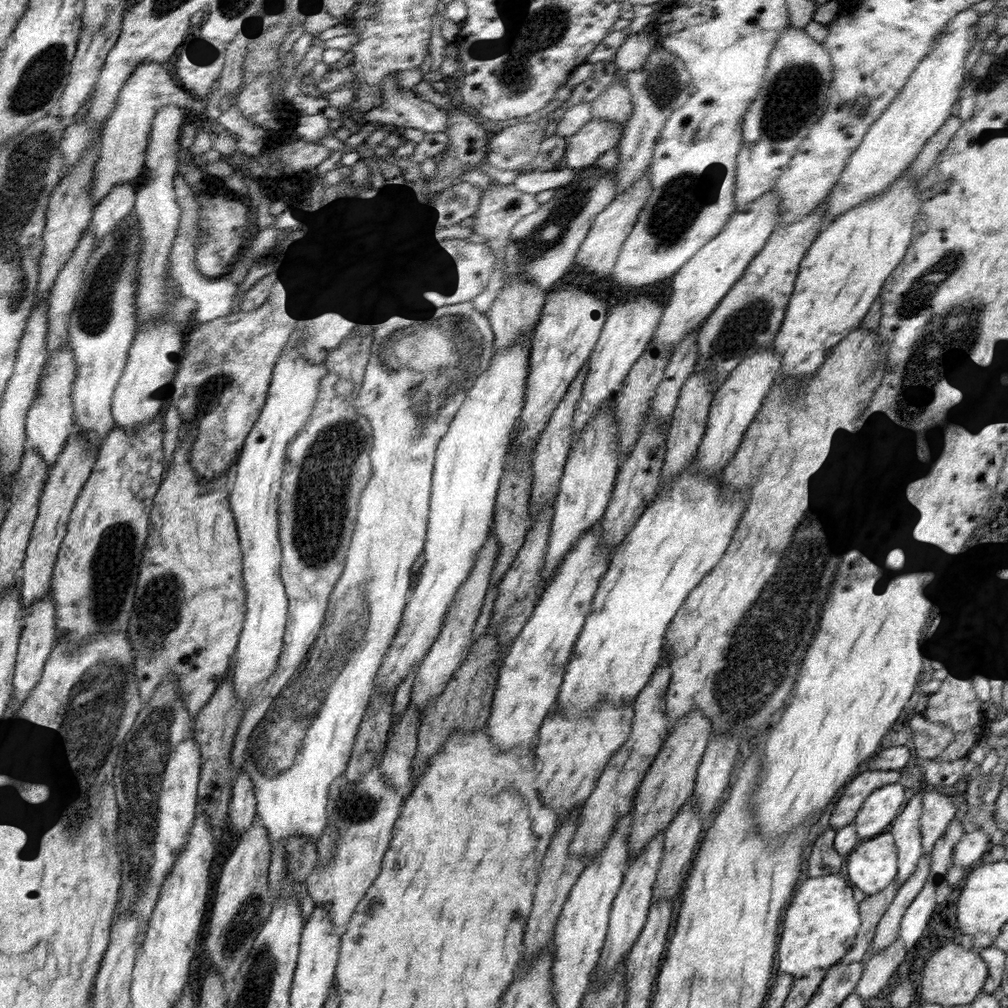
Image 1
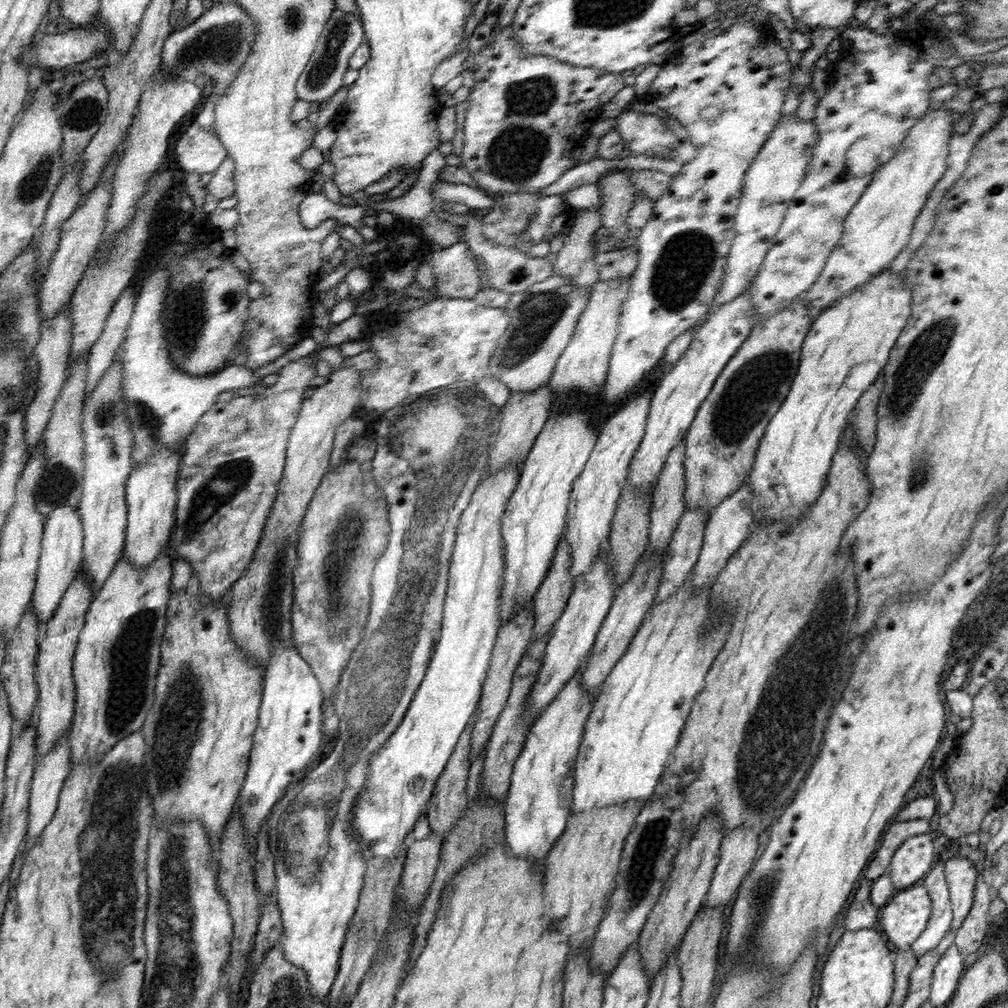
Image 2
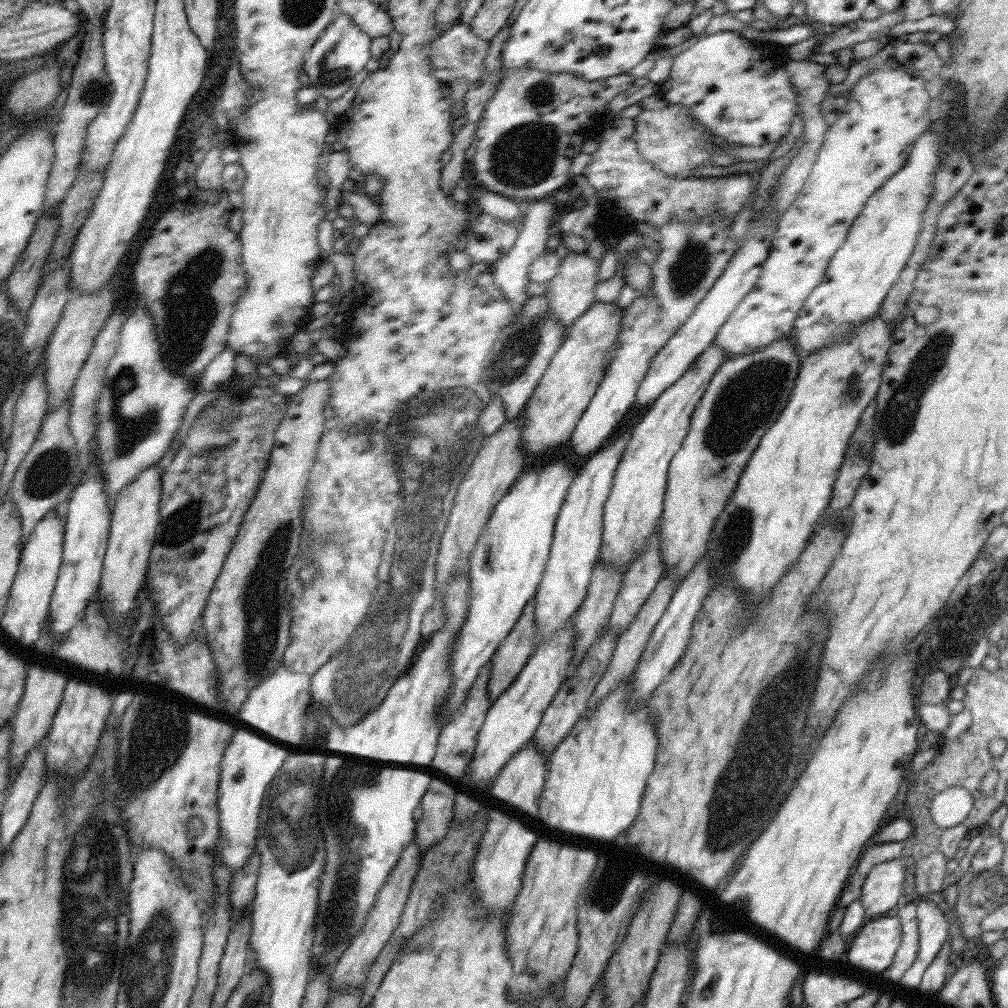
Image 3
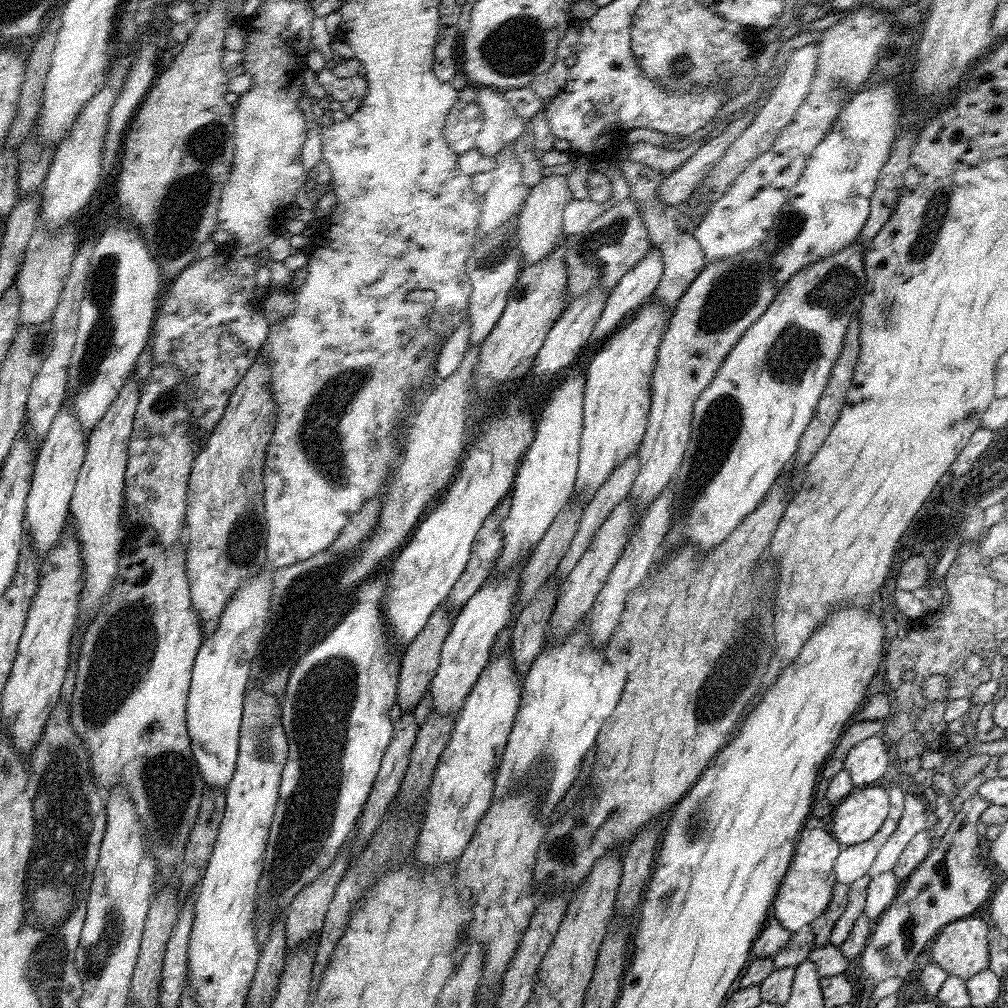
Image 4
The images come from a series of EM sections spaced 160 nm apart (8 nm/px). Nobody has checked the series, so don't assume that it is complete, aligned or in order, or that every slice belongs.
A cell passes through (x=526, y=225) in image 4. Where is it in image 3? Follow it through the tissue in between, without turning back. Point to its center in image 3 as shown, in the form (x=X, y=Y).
(x=572, y=292)

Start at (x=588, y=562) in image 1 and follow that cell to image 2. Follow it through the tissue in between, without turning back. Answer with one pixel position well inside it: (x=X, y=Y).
(x=540, y=799)

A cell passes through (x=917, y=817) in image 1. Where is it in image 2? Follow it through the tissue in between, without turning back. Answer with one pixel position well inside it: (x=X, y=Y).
(x=936, y=881)

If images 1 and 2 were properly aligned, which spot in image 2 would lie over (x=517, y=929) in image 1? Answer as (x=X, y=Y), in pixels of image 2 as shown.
(x=554, y=997)

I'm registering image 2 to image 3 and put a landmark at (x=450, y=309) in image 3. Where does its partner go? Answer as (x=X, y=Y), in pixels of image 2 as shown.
(x=450, y=315)

